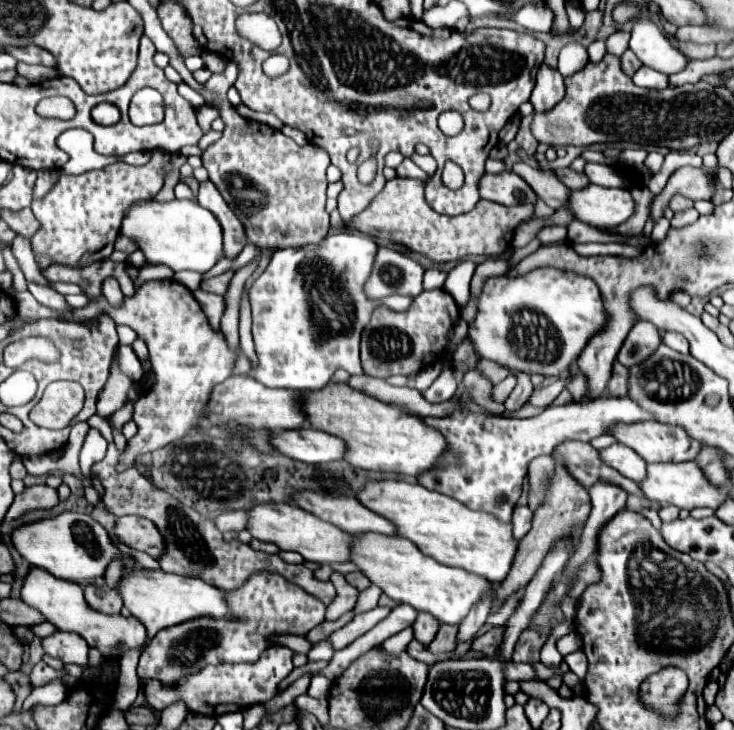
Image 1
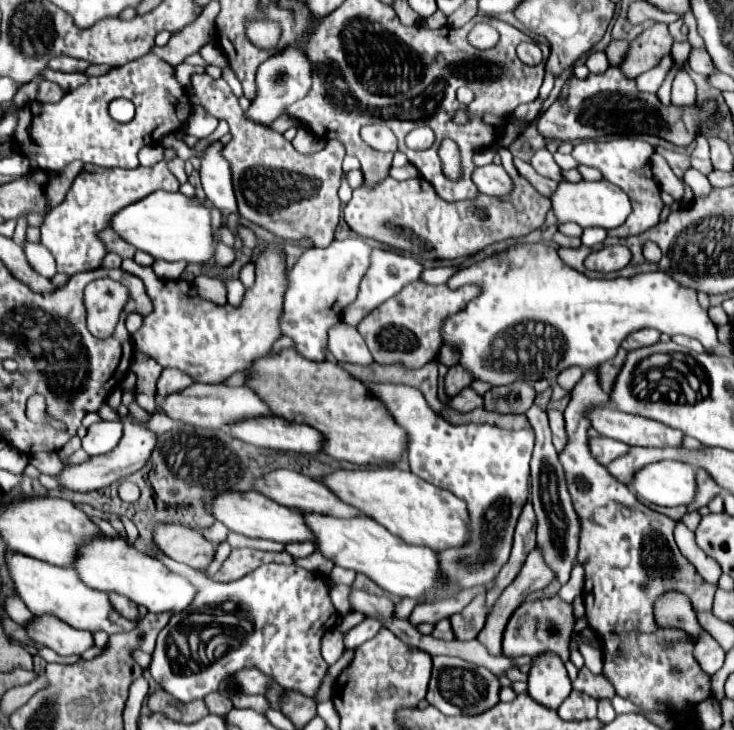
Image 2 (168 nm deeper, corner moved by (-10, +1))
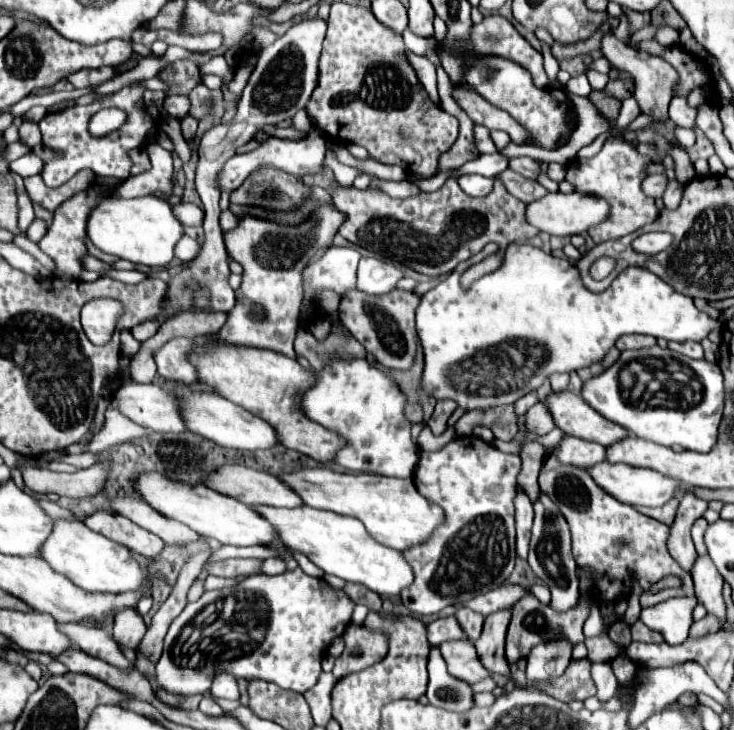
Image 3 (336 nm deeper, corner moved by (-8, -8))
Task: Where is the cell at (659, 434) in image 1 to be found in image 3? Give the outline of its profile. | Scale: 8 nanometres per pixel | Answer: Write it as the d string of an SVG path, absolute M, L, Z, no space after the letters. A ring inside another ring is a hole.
M569 391L553 393L545 405L553 413L555 425L567 435L595 441L605 447L619 443L631 435L625 427L601 417L589 403L583 401L583 397Z

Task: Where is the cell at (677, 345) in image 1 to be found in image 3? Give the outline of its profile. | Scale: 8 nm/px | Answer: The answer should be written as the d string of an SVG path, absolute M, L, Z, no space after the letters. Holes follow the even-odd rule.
M685 341L685 343L669 343L669 349L681 353L681 355L687 355L687 357L693 357L693 359L703 359L703 347L695 341Z

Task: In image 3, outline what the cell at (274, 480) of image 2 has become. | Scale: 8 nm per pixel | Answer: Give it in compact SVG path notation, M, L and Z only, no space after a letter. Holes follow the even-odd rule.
M229 465L229 469L221 469L221 473L217 473L213 481L209 481L209 487L251 507L257 505L301 507L303 505L303 499L281 479L243 465Z

